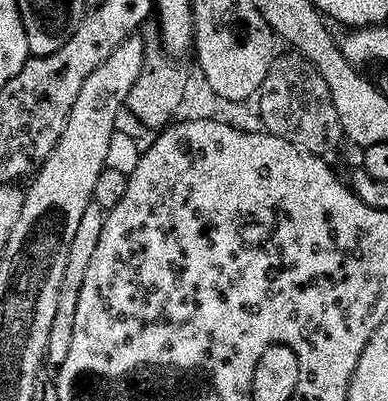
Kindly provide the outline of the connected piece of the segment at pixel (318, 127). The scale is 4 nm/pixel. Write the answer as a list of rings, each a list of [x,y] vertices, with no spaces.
[[[293,52],[277,55],[270,65],[260,91],[260,116],[263,129],[278,139],[288,140],[298,149],[318,157],[330,156],[336,151],[345,134],[339,120],[339,113],[332,103],[332,94],[324,78],[307,61]]]

